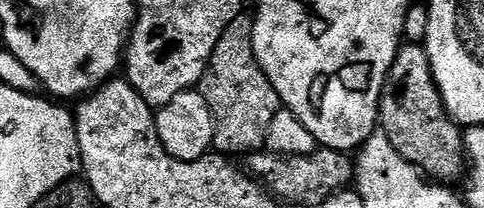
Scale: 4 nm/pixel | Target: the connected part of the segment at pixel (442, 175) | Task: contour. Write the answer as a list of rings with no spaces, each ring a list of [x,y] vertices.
[[[400,45],[397,56],[393,60],[393,68],[389,68],[389,76],[385,80],[385,88],[379,101],[381,130],[387,135],[389,144],[397,148],[399,155],[410,166],[415,167],[436,183],[451,184],[454,178],[462,179],[465,174],[464,131],[447,113],[439,85],[435,83],[435,77],[431,74],[431,61],[426,49],[422,45],[407,45]]]

